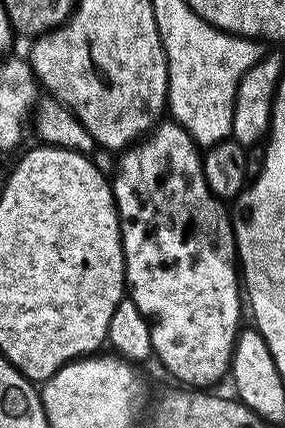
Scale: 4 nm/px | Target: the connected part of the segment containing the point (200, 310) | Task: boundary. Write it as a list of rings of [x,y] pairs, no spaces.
[[[160,121],[151,128],[149,134],[132,143],[118,156],[117,166],[113,172],[113,178],[110,180],[111,191],[115,194],[115,208],[119,214],[119,232],[123,242],[123,264],[125,265],[126,294],[135,302],[137,309],[141,309],[143,316],[151,324],[151,349],[154,358],[159,358],[159,363],[176,379],[176,384],[182,385],[187,389],[211,389],[219,378],[228,374],[231,365],[231,354],[235,348],[235,339],[239,336],[241,322],[239,323],[239,310],[244,310],[245,303],[241,298],[241,271],[237,266],[237,248],[235,246],[235,228],[233,226],[232,216],[225,208],[224,200],[209,189],[205,181],[203,172],[203,160],[201,158],[200,148],[186,128],[176,121]]]

